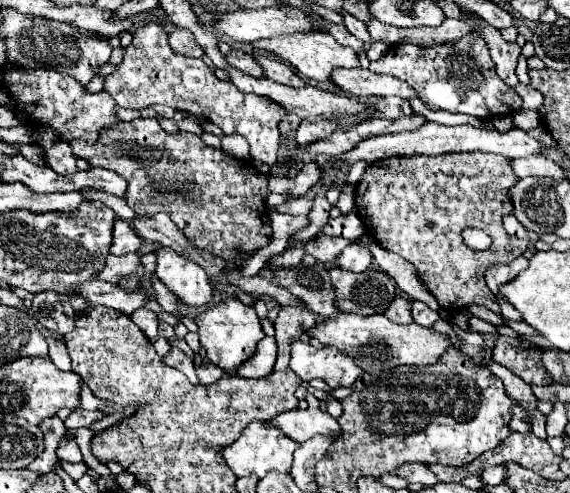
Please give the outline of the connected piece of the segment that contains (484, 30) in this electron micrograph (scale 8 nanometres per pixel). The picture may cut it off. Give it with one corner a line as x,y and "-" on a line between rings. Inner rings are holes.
478,20
474,24
474,32
480,34
486,44
488,44
488,50
490,50
490,56
496,64
496,72
498,76
508,84
508,86
516,86
518,84
518,78
514,74
514,68
518,64
518,56
522,52
522,48
518,44
508,44
502,34
492,28
490,24
486,24
484,20

